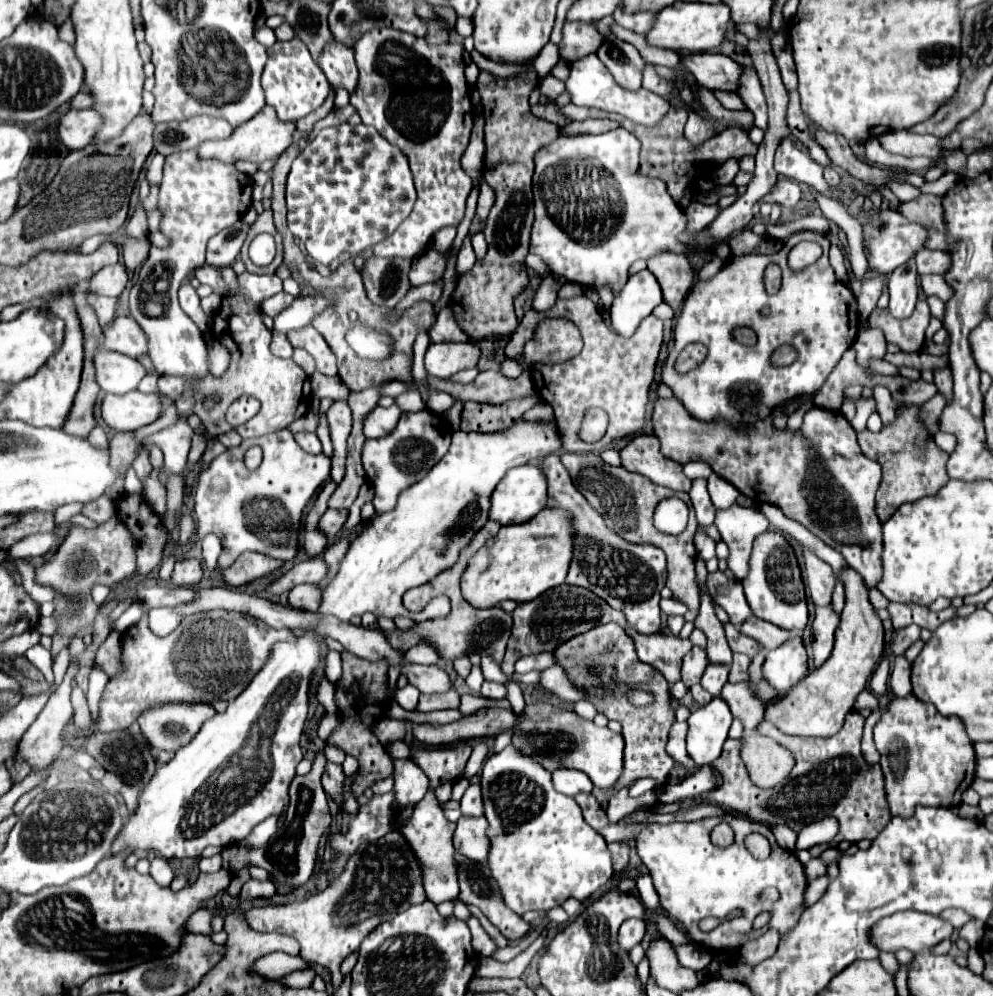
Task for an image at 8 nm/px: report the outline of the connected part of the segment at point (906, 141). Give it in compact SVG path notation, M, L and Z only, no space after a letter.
M893 130L879 136L879 142L891 154L929 156L929 158L941 156L939 140L931 134L915 134L911 130Z

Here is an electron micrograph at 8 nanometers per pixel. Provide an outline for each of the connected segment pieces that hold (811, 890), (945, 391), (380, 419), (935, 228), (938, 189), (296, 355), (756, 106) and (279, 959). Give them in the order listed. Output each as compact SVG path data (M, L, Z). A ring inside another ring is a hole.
M821 876L821 878L813 880L813 882L809 882L809 884L807 884L807 890L805 890L805 894L803 894L805 906L813 906L813 904L823 896L823 892L825 892L827 886L829 886L829 878L827 878L827 876Z
M949 368L935 370L935 386L937 386L939 394L945 396L945 402L951 404L951 400L953 400L953 378L951 378Z
M397 404L389 406L389 408L383 408L383 406L373 408L373 412L369 412L367 418L363 420L365 438L387 436L397 426L399 416L401 416L401 410L397 408Z
M921 196L919 200L913 202L903 202L899 206L899 212L925 226L929 230L929 240L927 240L927 248L931 250L947 250L947 226L945 226L945 212L941 206L941 200L935 196Z
M947 172L943 178L939 178L939 180L935 180L935 182L927 182L921 190L923 190L925 194L943 196L951 186L955 186L955 182L957 182L957 176L951 174L951 172Z
M295 348L295 352L293 352L293 362L295 362L297 366L303 368L309 377L316 370L315 361L312 356L310 356L305 350L301 348Z
M753 66L743 68L739 76L737 94L743 100L743 104L755 114L755 126L765 130L767 128L767 104L765 104L765 96L761 92L761 84Z
M275 952L269 954L261 960L255 962L255 972L267 976L267 978L281 978L285 974L291 974L295 970L307 970L309 964L305 960L301 960L299 956L289 956L283 952Z

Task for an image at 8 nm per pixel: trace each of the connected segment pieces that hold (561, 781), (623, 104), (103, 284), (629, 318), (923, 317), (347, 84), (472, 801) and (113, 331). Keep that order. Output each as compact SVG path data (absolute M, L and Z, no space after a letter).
M559 768L553 772L553 788L561 794L575 796L579 792L589 794L593 790L593 784L585 772L579 770L569 770L569 768Z
M589 54L577 62L571 64L571 76L565 82L567 92L571 94L573 104L577 106L595 106L607 112L617 112L637 124L645 124L645 126L653 126L657 124L665 112L669 110L669 104L663 98L657 98L657 94L641 90L641 92L629 92L623 90L621 86L617 86L617 82L613 80L613 76L609 74L609 70L605 68L605 64L597 58L597 54Z
M113 264L101 268L91 280L89 280L89 292L91 294L101 294L101 296L113 296L117 298L125 284L127 284L127 270L123 264Z
M649 270L633 274L609 310L613 330L621 336L631 336L639 322L649 316L661 302L663 294L657 278Z
M919 300L913 314L909 318L895 318L887 308L875 308L869 316L869 324L873 328L881 328L885 338L897 344L903 352L919 352L923 346L925 330L929 326L931 314L925 300Z
M337 40L329 42L319 56L319 68L325 72L331 86L341 86L347 92L357 88L357 66L353 58L353 50L339 44Z
M471 784L463 798L461 798L461 814L465 816L483 816L483 800L481 800L481 786Z
M117 316L111 324L103 326L103 342L99 348L137 358L139 354L147 352L147 340L133 318Z

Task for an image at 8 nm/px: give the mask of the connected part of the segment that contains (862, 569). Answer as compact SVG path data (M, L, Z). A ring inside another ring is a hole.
M659 398L653 406L653 434L657 436L661 452L667 458L679 460L681 464L689 460L707 462L717 476L731 482L741 494L753 498L759 504L769 502L779 506L787 518L797 520L825 544L841 552L847 564L863 576L869 588L877 588L883 576L883 524L875 514L875 492L881 482L881 466L863 456L857 444L857 434L841 412L813 406L805 414L803 426L797 432L777 432L771 428L771 420L761 420L747 434L741 434L719 422L695 420L685 412L683 404L677 398Z

